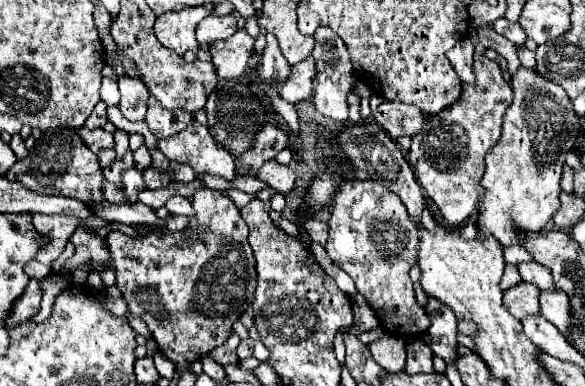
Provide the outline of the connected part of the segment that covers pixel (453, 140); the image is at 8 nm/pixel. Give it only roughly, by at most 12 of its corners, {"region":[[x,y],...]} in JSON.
{"region":[[475,54],[477,84],[413,136],[409,164],[451,226],[477,206],[513,96]]}

